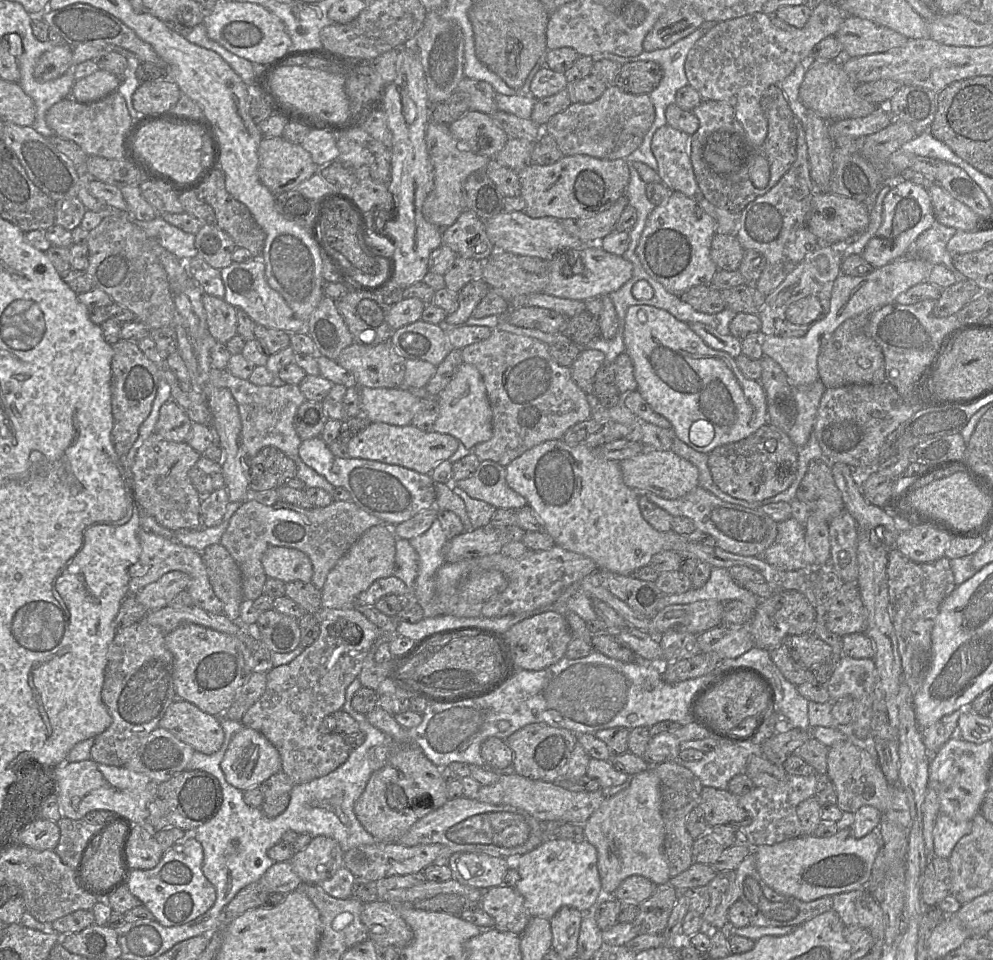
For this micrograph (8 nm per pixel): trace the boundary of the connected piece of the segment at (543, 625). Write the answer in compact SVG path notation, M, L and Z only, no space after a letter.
M545 611L513 625L501 638L507 650L509 662L515 670L539 671L565 657L573 635L563 615L553 611Z

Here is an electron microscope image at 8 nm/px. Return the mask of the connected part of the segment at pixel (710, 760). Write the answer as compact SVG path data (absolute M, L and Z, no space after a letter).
M720 740L717 747L706 752L699 761L676 761L690 770L703 787L728 790L731 778L746 773L747 762L753 750L742 743Z

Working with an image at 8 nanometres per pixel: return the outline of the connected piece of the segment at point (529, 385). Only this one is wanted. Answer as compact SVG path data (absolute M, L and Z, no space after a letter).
M492 329L489 338L461 350L464 363L475 366L482 375L492 409L493 436L477 444L472 452L480 462L492 460L506 467L530 448L548 440L561 439L565 432L592 416L587 394L576 384L571 368L559 365L550 355L549 346L532 337Z

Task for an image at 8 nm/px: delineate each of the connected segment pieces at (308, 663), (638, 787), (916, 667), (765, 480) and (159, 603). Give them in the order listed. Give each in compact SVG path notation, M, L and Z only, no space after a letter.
M355 606L341 609L322 607L315 615L320 625L318 638L293 661L273 667L267 673L264 694L247 710L241 720L244 727L260 732L275 746L281 756L282 770L294 784L305 784L326 776L348 759L350 749L344 736L324 729L322 723L326 717L343 708L347 687L358 677L372 644L383 633L365 617L362 609Z
M650 766L633 775L630 785L619 793L606 797L602 804L582 824L585 840L597 850L597 866L604 897L612 897L618 886L630 876L643 876L656 886L670 884L669 866L664 851L665 827L661 813L660 779Z
M892 548L888 553L887 581L890 613L898 641L898 651L902 664L902 682L910 689L913 697L919 691L932 665L932 630L943 601L957 587L950 567L950 559L942 557L935 562L916 563L908 559L898 549Z
M769 423L750 436L708 453L708 466L715 484L726 494L748 502L763 501L786 491L796 477L799 448L788 434Z
M171 571L146 585L135 597L148 612L158 610L169 605L178 593L187 588L189 582L190 578L186 573Z

